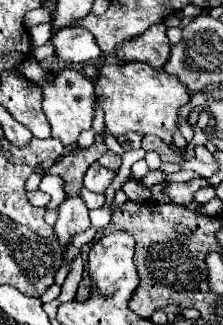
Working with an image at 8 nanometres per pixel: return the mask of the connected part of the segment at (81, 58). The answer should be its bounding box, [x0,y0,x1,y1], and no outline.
[52,27,100,63]

